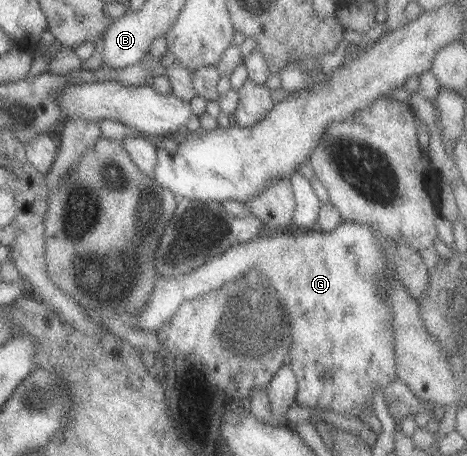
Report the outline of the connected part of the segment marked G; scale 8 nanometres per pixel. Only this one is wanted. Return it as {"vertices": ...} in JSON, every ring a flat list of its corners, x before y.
{"vertices":[[343,220,329,231,311,229,291,236,286,229,280,236,255,237,244,243,236,243,186,274,177,277,159,276,149,292,145,308,131,316,128,323,138,327,138,330,142,328,154,331,166,323,179,304,220,288,223,284,234,282,255,270,267,280,281,307,286,310,290,332,286,364,294,373,297,383,294,403,331,414,338,413,346,418,359,417,364,404,371,403,372,395,381,393,397,379,391,314,381,297,381,280,387,276,396,276,393,264,384,256,376,235,377,232,365,224]]}

